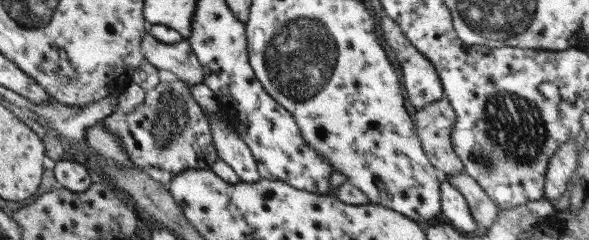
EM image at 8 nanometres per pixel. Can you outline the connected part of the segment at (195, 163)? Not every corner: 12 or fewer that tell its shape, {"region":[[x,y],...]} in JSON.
{"region":[[179,78],[102,122],[164,185],[219,161],[209,117]]}

